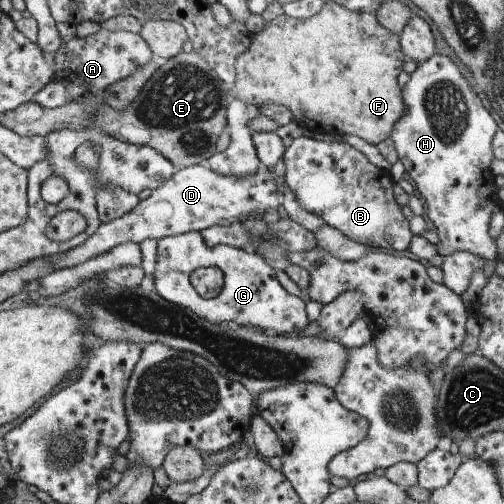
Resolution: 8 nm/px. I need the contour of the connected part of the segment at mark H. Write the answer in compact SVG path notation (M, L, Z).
M436 53L419 63L403 87L402 96L404 114L391 132L392 142L398 159L414 180L416 193L425 204L426 216L438 233L437 253L446 256L457 251L470 251L484 259L496 260L498 254L496 241L490 236L490 221L496 206L502 205L498 198L499 187L495 183L496 174L491 168L495 159L492 141L498 124L482 106L482 100L470 88L456 64L446 55Z

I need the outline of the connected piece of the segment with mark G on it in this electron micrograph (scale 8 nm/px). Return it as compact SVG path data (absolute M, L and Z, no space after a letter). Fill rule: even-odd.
M191 231L158 241L155 292L167 302L194 311L199 318L212 323L235 322L246 328L249 324L258 328L275 330L278 335L302 330L309 323L306 302L291 296L278 283L275 270L262 255L244 249L217 245L211 247L200 231ZM201 267L217 267L223 273L223 288L214 299L202 300L190 282L192 273Z

